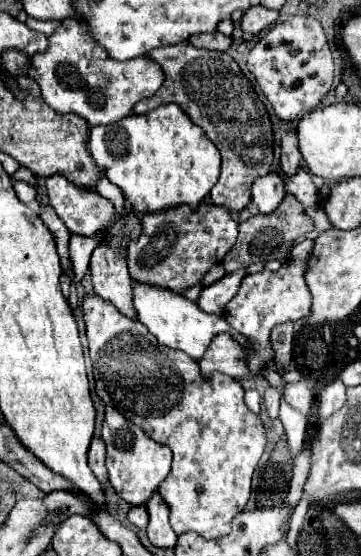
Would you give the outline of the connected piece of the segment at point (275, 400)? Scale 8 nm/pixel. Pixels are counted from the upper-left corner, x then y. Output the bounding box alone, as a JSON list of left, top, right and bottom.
[264,387,280,421]

